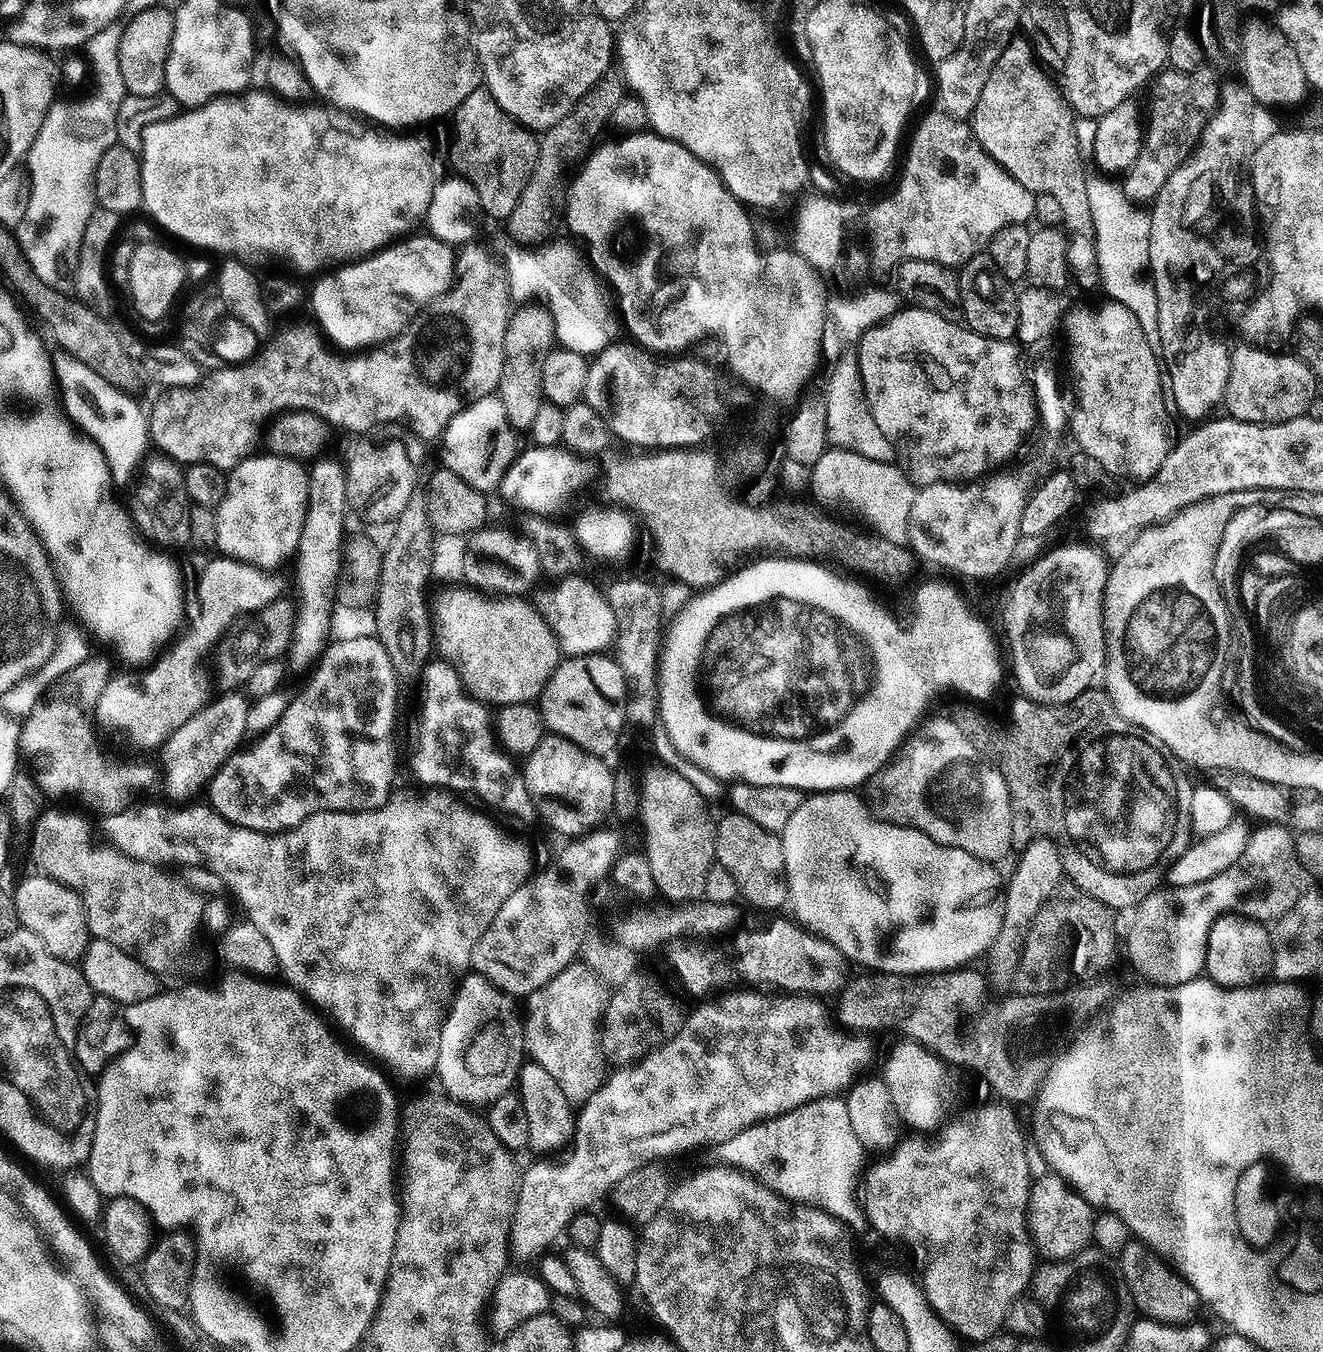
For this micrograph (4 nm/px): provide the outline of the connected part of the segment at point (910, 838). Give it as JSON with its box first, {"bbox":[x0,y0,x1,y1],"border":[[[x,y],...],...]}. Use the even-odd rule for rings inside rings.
{"bbox":[779,790,1004,976],"border":[[[852,790],[842,792],[814,792],[805,795],[802,806],[794,810],[790,822],[786,822],[784,831],[779,833],[782,842],[782,854],[786,862],[788,875],[788,904],[792,908],[791,915],[797,924],[820,936],[826,942],[842,952],[848,962],[853,965],[862,964],[864,969],[873,973],[892,973],[894,975],[923,976],[929,973],[949,972],[952,969],[963,969],[971,965],[971,960],[983,957],[998,937],[999,928],[1003,924],[1004,893],[1002,891],[1002,876],[995,872],[993,865],[986,860],[979,860],[966,850],[958,850],[950,846],[942,846],[934,842],[926,834],[916,828],[904,828],[900,824],[892,824],[875,815],[867,803],[856,797]]]}

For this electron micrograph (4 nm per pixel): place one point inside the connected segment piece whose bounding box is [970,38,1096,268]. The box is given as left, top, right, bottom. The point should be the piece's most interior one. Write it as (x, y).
(1023, 124)

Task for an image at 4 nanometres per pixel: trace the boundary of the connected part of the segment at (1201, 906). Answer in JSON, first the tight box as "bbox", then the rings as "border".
{"bbox":[1126,825,1302,985],"border":[[[1259,825],[1235,863],[1222,874],[1186,887],[1161,887],[1136,906],[1126,950],[1143,979],[1160,985],[1180,985],[1197,979],[1204,972],[1210,926],[1220,915],[1232,913],[1266,924],[1293,908],[1302,891],[1296,836],[1287,825],[1276,825]]]}

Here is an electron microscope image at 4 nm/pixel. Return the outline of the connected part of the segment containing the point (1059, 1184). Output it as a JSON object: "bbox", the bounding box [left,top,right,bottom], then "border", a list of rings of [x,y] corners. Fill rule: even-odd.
{"bbox":[1028,1174,1094,1260],"border":[[[1055,1174],[1035,1177],[1028,1199],[1028,1233],[1032,1247],[1044,1260],[1070,1260],[1092,1244],[1094,1209]]]}

